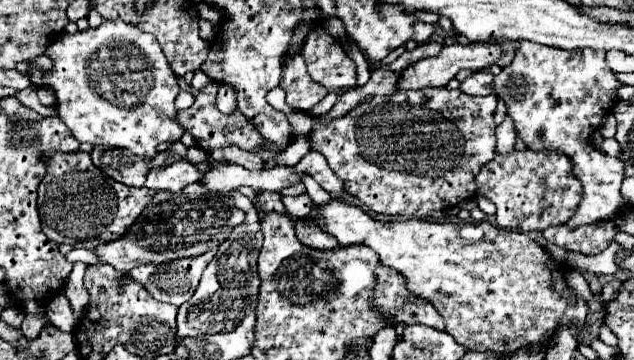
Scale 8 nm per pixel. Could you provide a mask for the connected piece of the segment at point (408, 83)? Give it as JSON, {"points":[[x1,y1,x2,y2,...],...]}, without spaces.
{"points":[[453,44,453,46,443,46,439,56,425,58,425,60,419,60,419,62,413,62,411,66,407,66,401,72,397,88,401,92,405,92,405,90,421,90,421,88,441,88,441,86,447,86,447,82,451,78,455,78,455,74,461,68,481,70,481,68,487,68,487,66,495,64,499,56,501,56,501,48,497,44,469,44,469,46]]}

